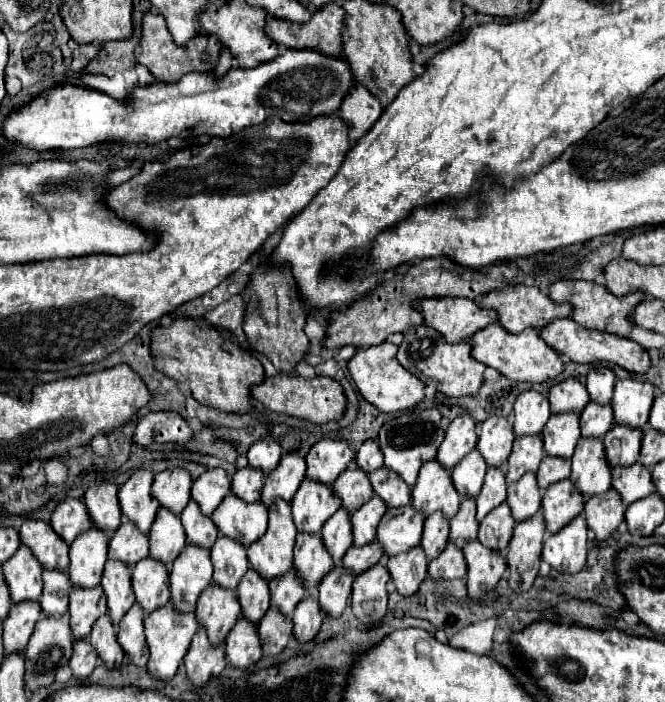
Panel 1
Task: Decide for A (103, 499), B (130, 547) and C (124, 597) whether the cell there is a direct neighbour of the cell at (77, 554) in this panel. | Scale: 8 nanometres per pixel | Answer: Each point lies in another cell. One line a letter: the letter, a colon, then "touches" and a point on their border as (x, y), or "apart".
A: touches (101, 531)
B: touches (107, 547)
C: touches (102, 572)

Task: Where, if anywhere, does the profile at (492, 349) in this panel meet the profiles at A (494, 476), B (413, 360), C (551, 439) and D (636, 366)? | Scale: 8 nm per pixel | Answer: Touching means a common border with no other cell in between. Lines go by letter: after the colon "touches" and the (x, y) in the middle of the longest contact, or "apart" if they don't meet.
A: apart
B: touches (474, 357)
C: apart
D: touches (547, 343)

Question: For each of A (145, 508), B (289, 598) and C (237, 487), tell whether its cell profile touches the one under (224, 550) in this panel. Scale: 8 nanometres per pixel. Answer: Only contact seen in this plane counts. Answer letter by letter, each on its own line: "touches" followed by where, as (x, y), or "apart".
A: apart
B: apart
C: apart

